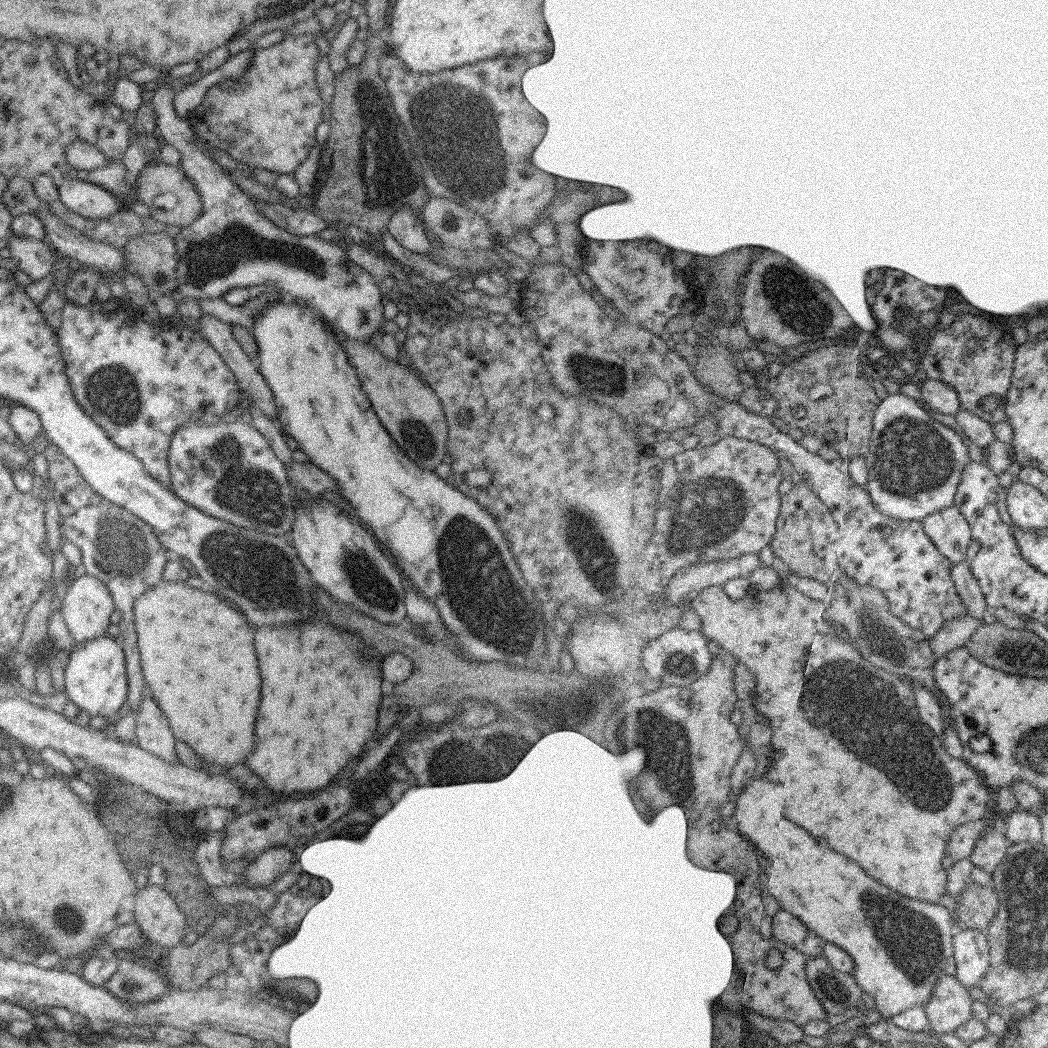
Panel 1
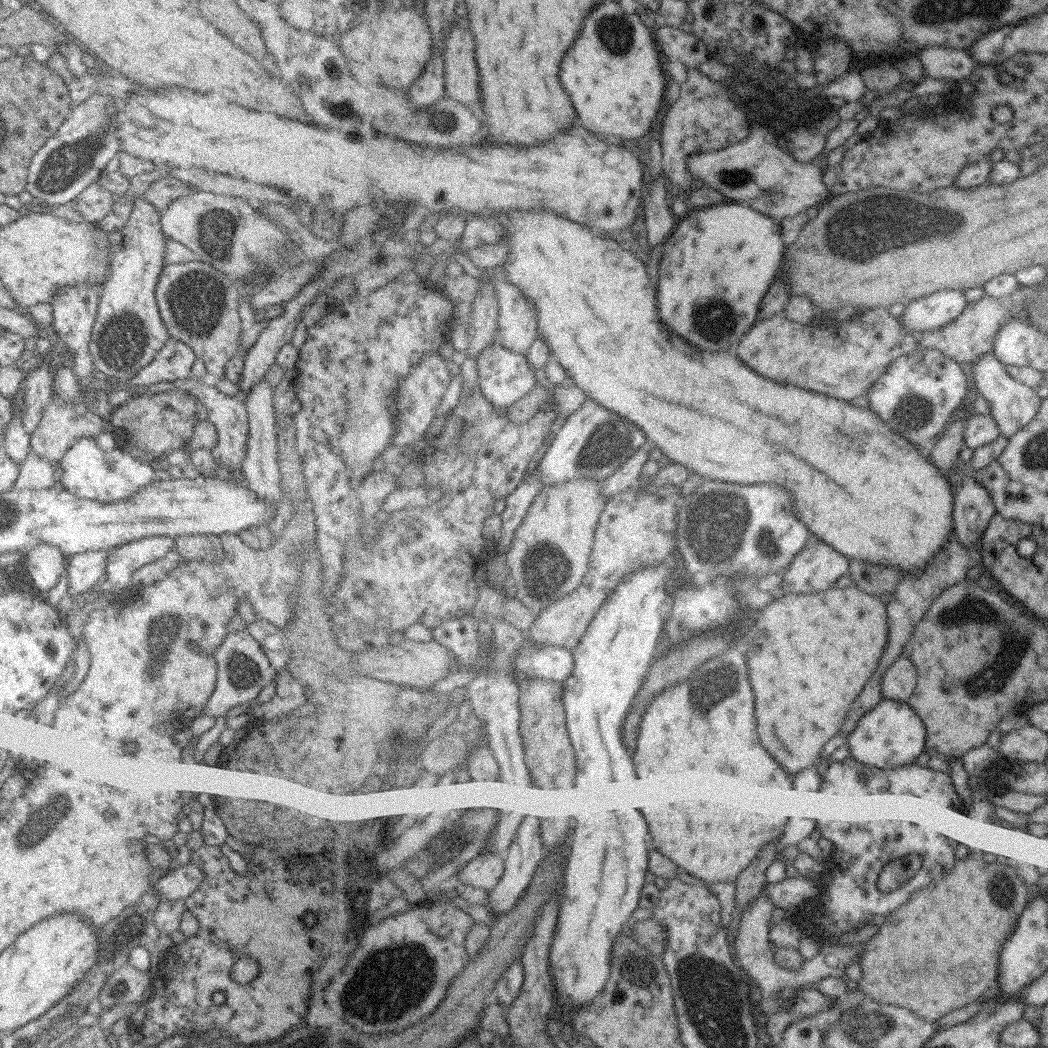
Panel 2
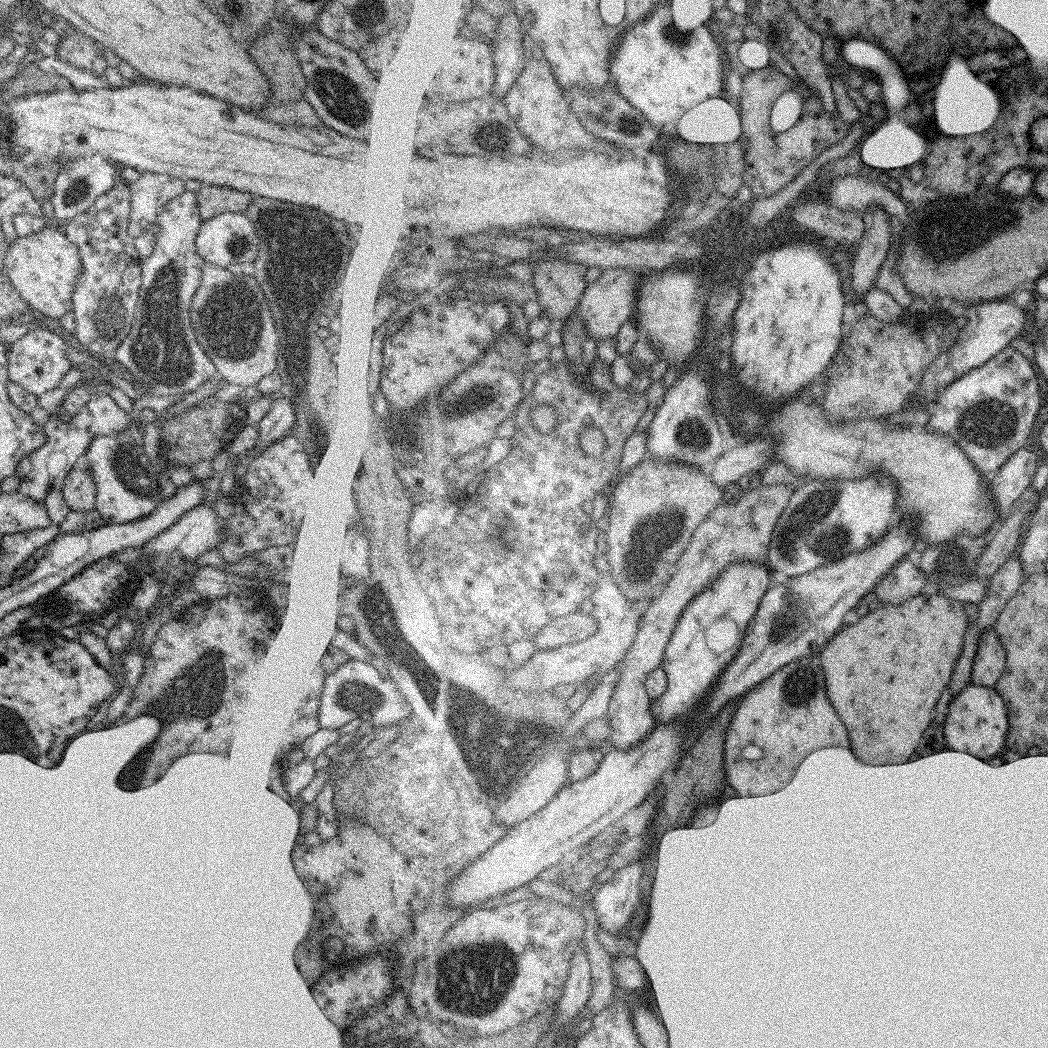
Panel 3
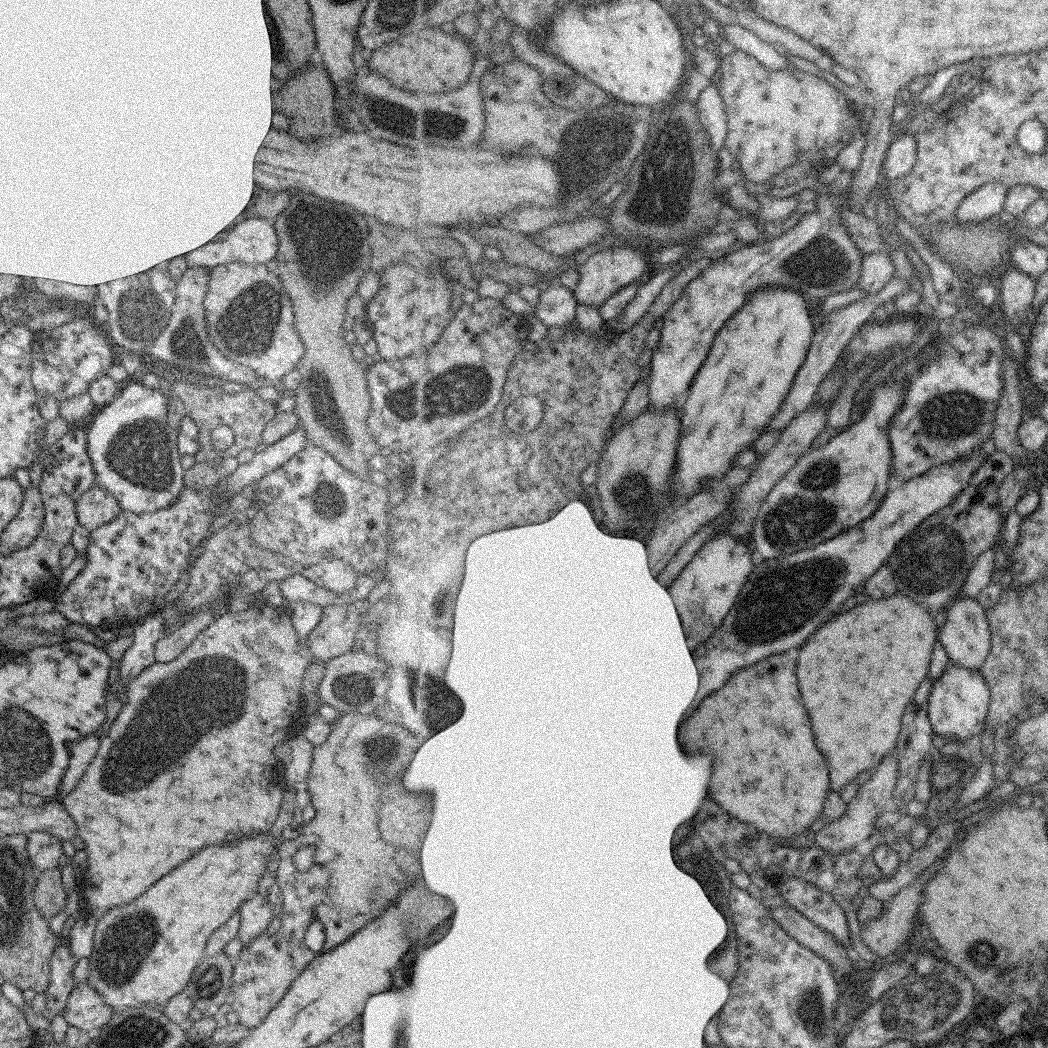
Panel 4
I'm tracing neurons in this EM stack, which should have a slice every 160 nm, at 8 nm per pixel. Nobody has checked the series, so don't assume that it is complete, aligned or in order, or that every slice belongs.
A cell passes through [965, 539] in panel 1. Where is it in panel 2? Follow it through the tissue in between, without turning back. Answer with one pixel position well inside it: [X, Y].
[60, 425]

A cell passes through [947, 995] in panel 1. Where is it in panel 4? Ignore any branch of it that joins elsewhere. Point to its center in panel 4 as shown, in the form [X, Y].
[85, 1010]

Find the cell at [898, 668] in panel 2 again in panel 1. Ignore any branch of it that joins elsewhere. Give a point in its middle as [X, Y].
[86, 608]

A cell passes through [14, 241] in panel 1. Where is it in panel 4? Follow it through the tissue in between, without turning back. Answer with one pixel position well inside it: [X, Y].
[1018, 290]

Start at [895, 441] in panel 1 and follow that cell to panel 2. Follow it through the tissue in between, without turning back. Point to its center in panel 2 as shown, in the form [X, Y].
[91, 474]

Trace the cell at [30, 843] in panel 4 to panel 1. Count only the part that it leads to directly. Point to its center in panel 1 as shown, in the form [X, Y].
[991, 848]

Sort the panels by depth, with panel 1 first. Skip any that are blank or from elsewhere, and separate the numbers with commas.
1, 4, 3, 2

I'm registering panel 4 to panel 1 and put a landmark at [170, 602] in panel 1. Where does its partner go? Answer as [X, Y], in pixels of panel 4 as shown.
[879, 617]

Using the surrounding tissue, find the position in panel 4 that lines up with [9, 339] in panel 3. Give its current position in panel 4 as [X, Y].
[36, 346]

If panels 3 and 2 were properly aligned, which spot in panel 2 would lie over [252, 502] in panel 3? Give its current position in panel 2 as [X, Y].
[208, 481]

